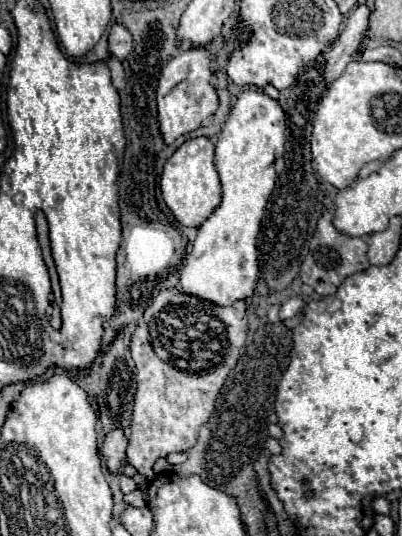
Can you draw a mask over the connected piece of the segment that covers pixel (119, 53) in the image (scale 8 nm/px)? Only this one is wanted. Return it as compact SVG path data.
M122 23L112 25L110 35L108 35L108 45L110 45L110 53L114 57L118 57L120 61L124 61L132 49L132 35L128 33L128 29Z

